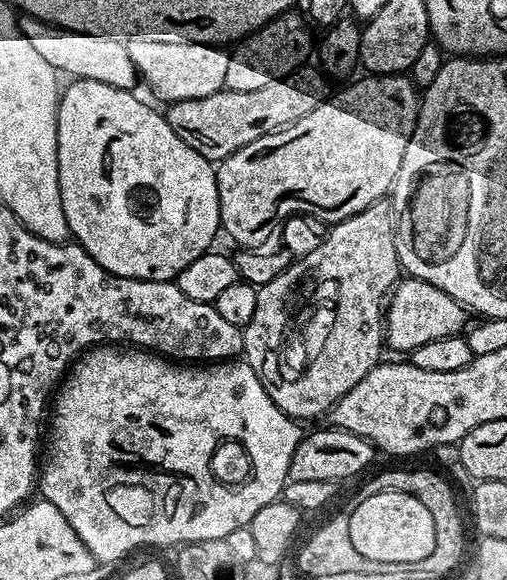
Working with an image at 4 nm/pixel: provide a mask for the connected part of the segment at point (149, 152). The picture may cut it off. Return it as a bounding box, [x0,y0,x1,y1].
[58,81,220,281]

